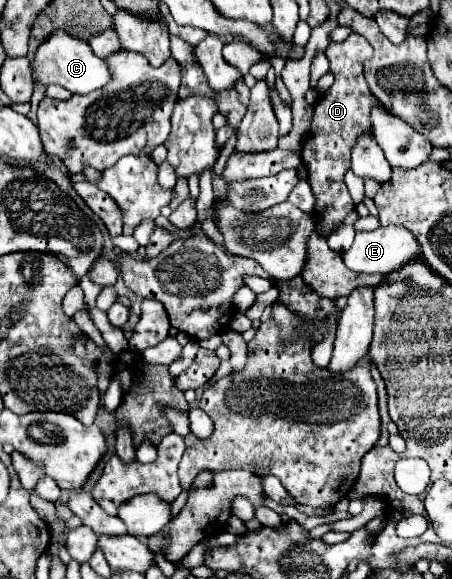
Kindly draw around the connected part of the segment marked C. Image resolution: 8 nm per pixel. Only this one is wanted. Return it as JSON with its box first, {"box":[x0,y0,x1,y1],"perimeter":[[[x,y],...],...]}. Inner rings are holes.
{"box":[33,29,111,95],"perimeter":[[[63,29],[55,31],[37,49],[35,63],[33,63],[33,75],[35,75],[37,83],[41,83],[41,85],[53,85],[55,83],[55,85],[61,85],[61,87],[69,89],[71,93],[77,93],[77,95],[87,95],[87,93],[91,93],[95,89],[101,89],[111,79],[105,59],[93,55],[91,47],[85,41],[73,39]]]}

